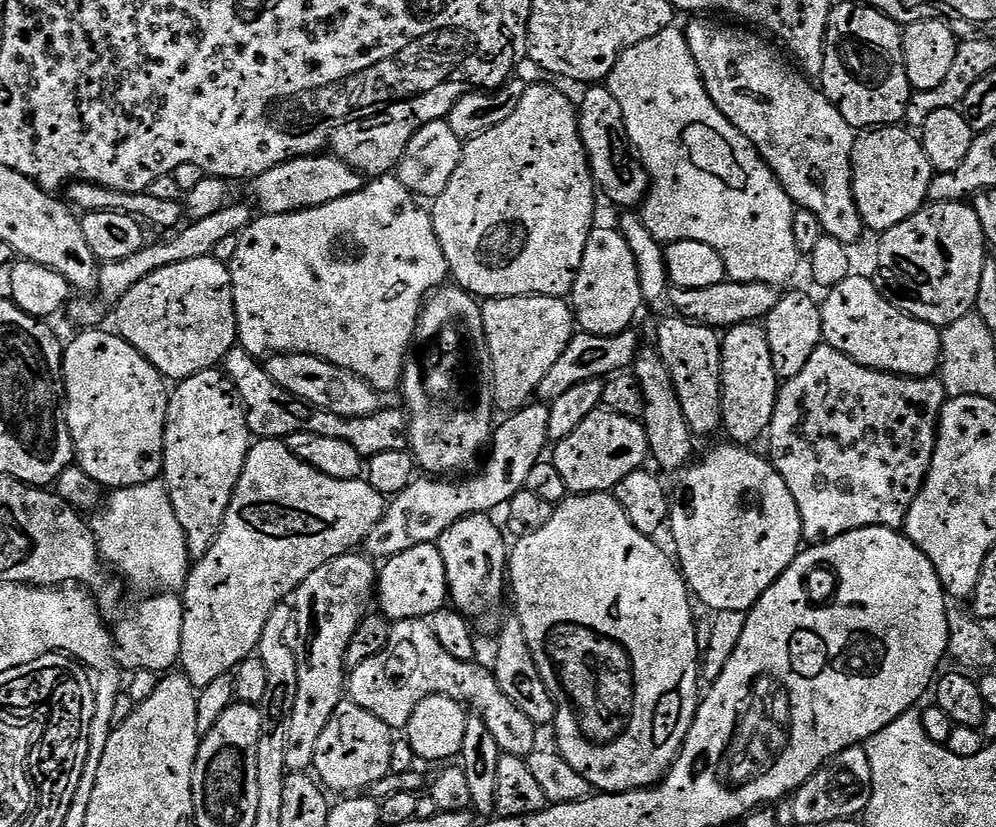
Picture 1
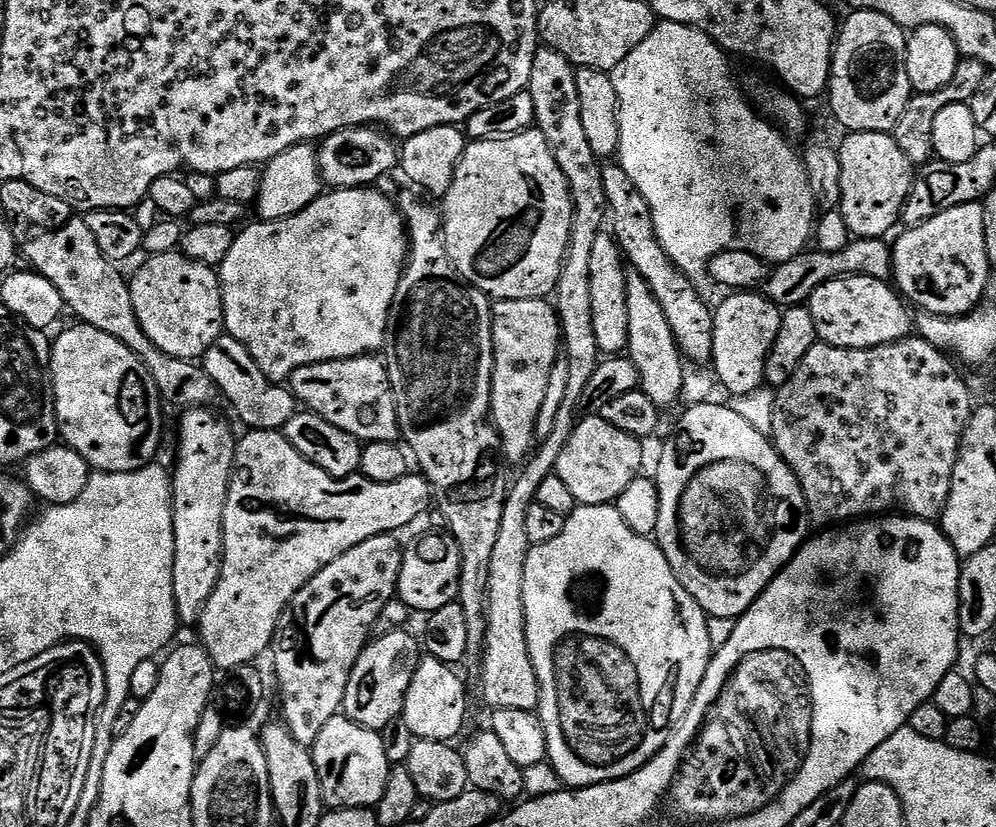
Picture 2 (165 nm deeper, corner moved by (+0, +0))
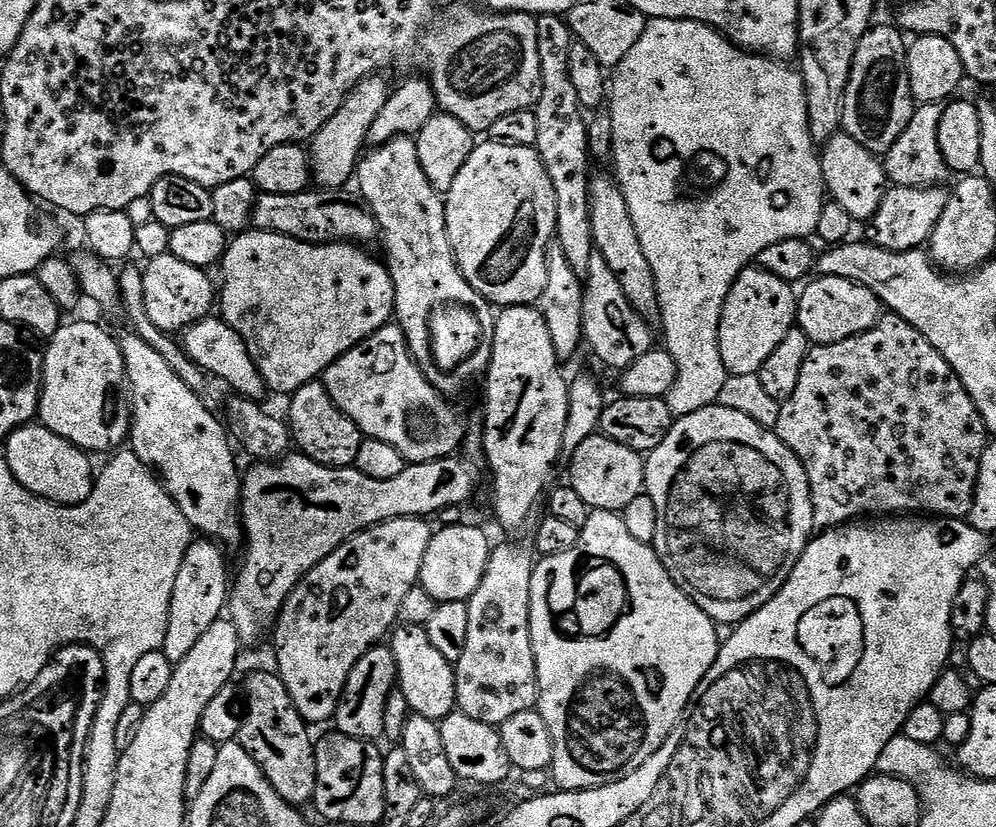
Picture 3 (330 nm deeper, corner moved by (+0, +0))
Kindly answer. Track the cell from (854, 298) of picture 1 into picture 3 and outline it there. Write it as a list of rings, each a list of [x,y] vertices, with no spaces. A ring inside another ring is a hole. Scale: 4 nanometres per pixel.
[[[816,276],[809,279],[803,288],[796,302],[796,324],[813,345],[844,342],[870,331],[881,318],[880,299],[858,282],[833,276]]]

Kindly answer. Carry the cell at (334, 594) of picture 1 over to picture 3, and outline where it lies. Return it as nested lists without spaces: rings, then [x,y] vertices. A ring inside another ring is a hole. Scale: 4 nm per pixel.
[[[418,516],[394,518],[356,536],[351,536],[345,544],[338,546],[314,570],[304,575],[304,579],[288,596],[283,610],[274,625],[276,632],[275,671],[286,686],[289,698],[294,702],[296,713],[309,726],[324,724],[336,715],[336,707],[344,696],[344,687],[350,678],[350,670],[380,640],[393,631],[400,618],[400,607],[407,592],[420,583],[422,558],[426,558],[426,546],[430,546],[434,528],[427,519]]]

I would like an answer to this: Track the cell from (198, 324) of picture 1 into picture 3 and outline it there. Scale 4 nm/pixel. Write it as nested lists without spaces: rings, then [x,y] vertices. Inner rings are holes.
[[[170,254],[156,256],[148,265],[143,265],[146,311],[150,316],[150,321],[162,332],[169,334],[180,334],[199,320],[204,320],[213,315],[214,305],[218,300],[217,285],[212,285],[212,280],[205,269],[198,266],[190,266],[190,262],[182,262],[182,258],[174,258]]]

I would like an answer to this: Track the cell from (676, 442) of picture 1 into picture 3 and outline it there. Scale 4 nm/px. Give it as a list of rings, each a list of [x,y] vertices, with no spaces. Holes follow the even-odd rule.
[[[593,175],[588,181],[588,217],[595,251],[606,258],[606,266],[610,266],[614,278],[618,278],[622,294],[626,294],[630,306],[634,306],[638,315],[649,322],[659,321],[660,303],[654,270],[650,270],[650,262],[646,262],[646,254],[642,254],[642,242],[638,242],[638,230],[634,230],[634,222],[619,183],[611,175],[608,176]]]

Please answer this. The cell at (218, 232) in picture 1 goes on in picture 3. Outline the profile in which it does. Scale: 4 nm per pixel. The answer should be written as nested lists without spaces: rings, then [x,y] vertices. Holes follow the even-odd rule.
[[[373,74],[368,76],[342,102],[338,114],[318,130],[318,134],[310,141],[310,167],[312,170],[312,180],[321,189],[340,190],[347,180],[351,181],[356,174],[356,165],[362,159],[368,141],[368,131],[370,126],[374,126],[374,118],[378,118],[378,113],[382,111],[382,106],[386,106],[390,95],[388,80],[384,74]]]

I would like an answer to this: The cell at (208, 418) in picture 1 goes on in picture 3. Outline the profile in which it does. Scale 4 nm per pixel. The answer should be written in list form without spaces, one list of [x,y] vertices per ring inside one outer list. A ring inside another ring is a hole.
[[[196,538],[186,550],[186,558],[182,558],[182,570],[178,570],[174,594],[170,598],[166,642],[162,649],[174,666],[182,662],[182,658],[186,658],[186,654],[190,654],[190,649],[198,643],[198,638],[202,638],[202,634],[206,634],[206,630],[225,615],[230,595],[230,572],[228,576],[228,564],[223,554],[219,543]]]

